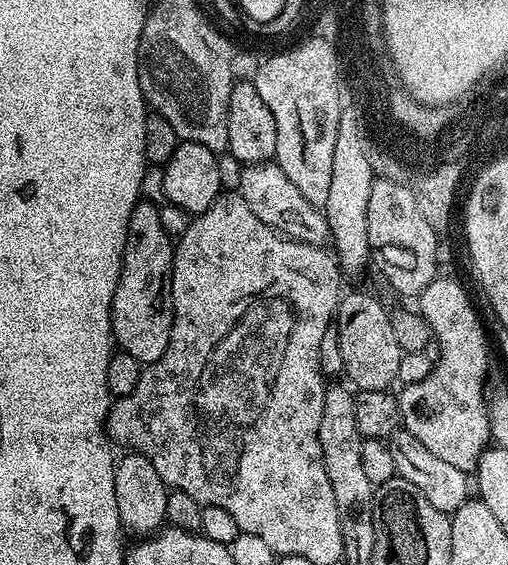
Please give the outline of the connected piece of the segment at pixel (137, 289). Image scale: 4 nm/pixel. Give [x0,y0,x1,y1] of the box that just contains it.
[111,201,175,365]

